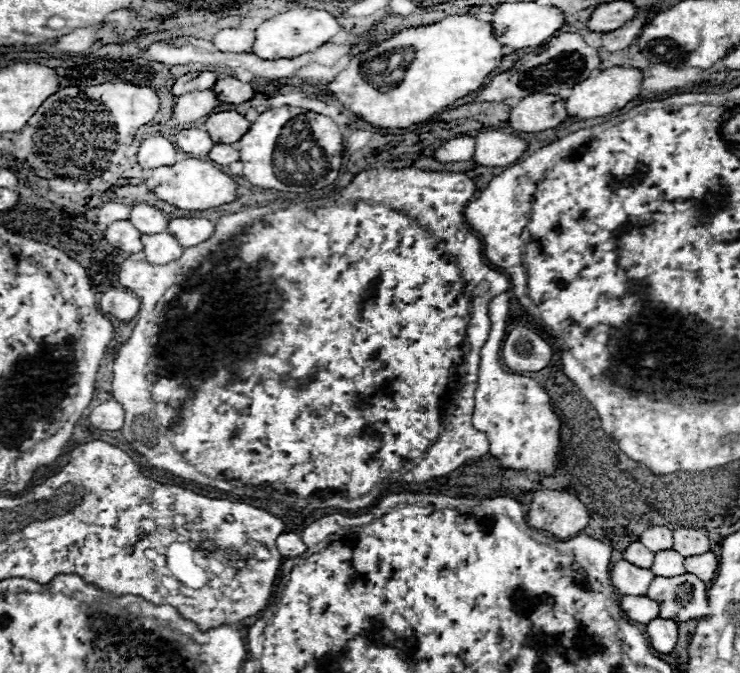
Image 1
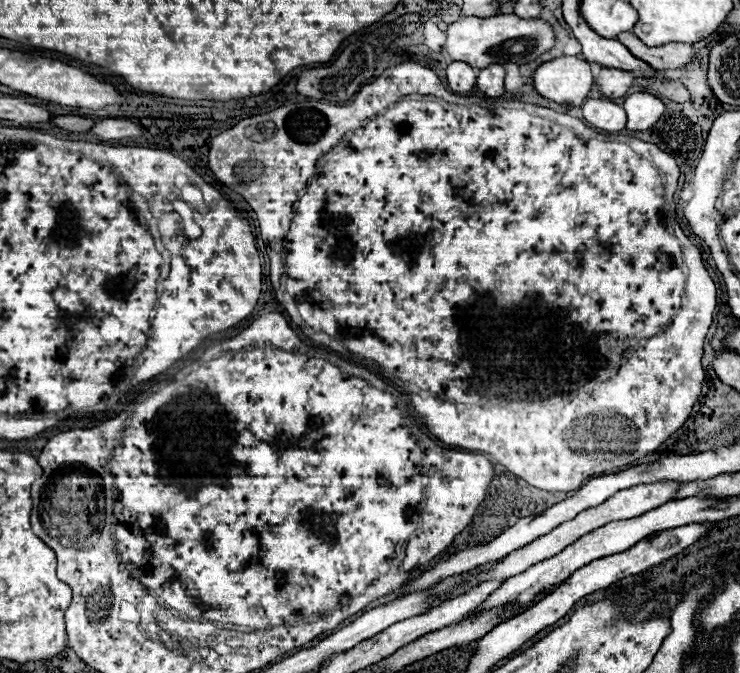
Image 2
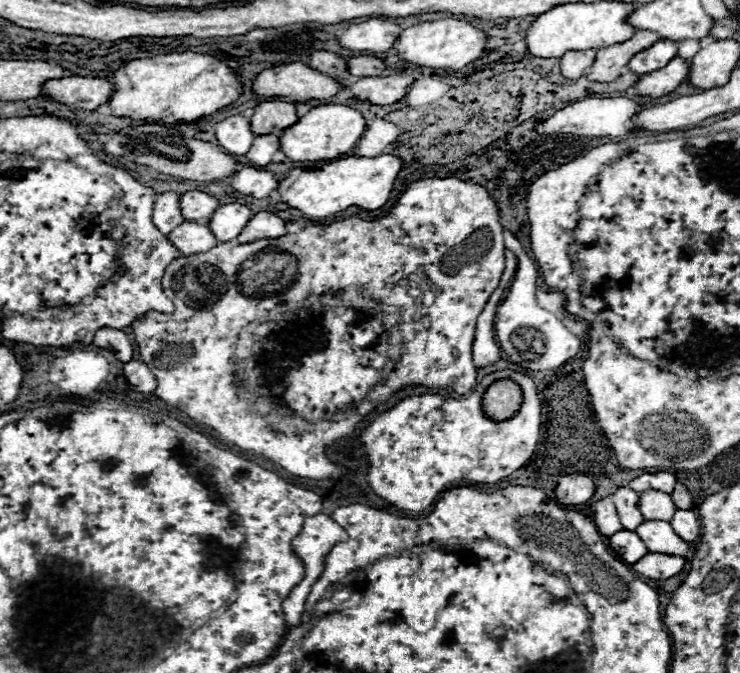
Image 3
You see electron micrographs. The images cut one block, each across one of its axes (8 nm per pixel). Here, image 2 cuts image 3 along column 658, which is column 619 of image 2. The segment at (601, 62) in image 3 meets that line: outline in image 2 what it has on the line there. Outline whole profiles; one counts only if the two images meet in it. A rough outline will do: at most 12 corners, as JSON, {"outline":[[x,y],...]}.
{"outline":[[636,34],[618,40],[656,72],[682,70],[694,60],[684,42],[646,46]]}

